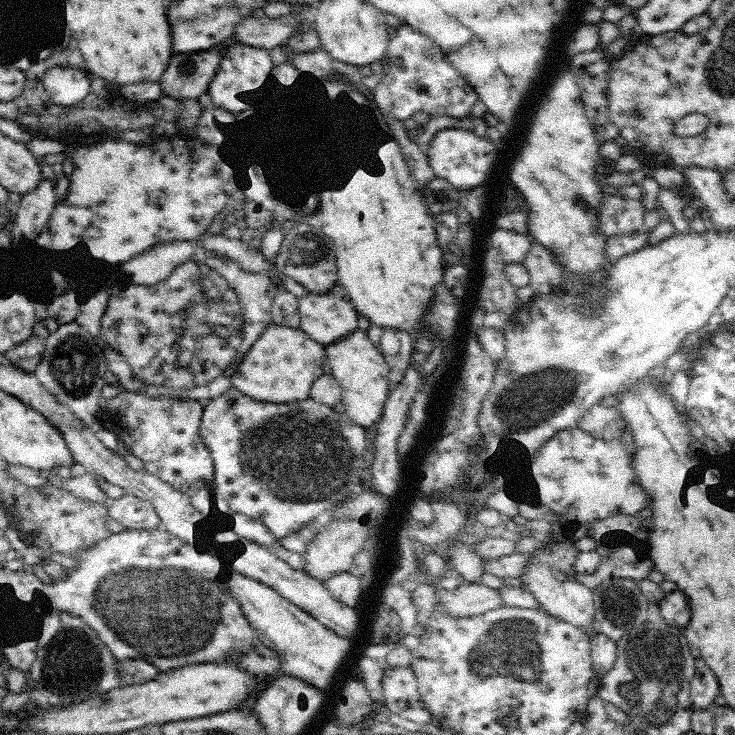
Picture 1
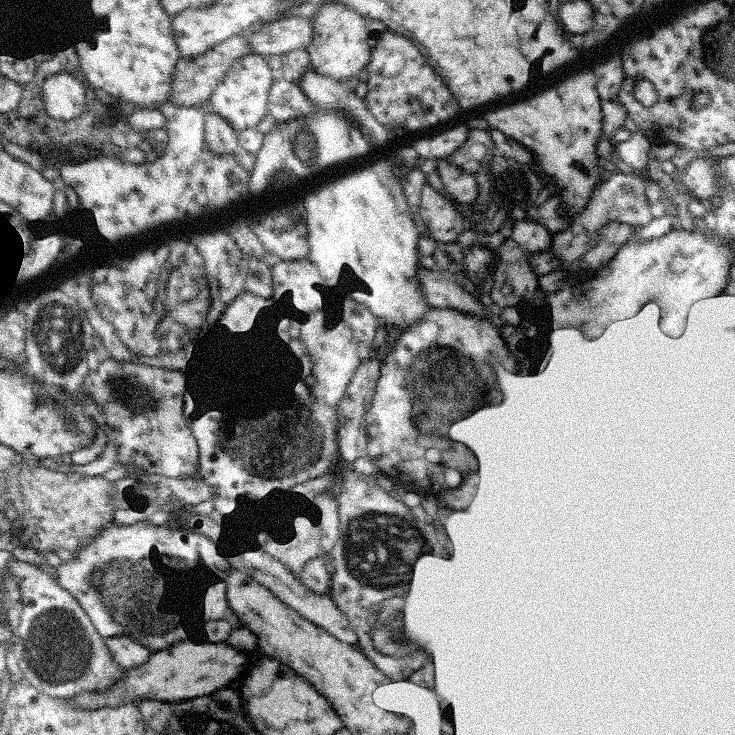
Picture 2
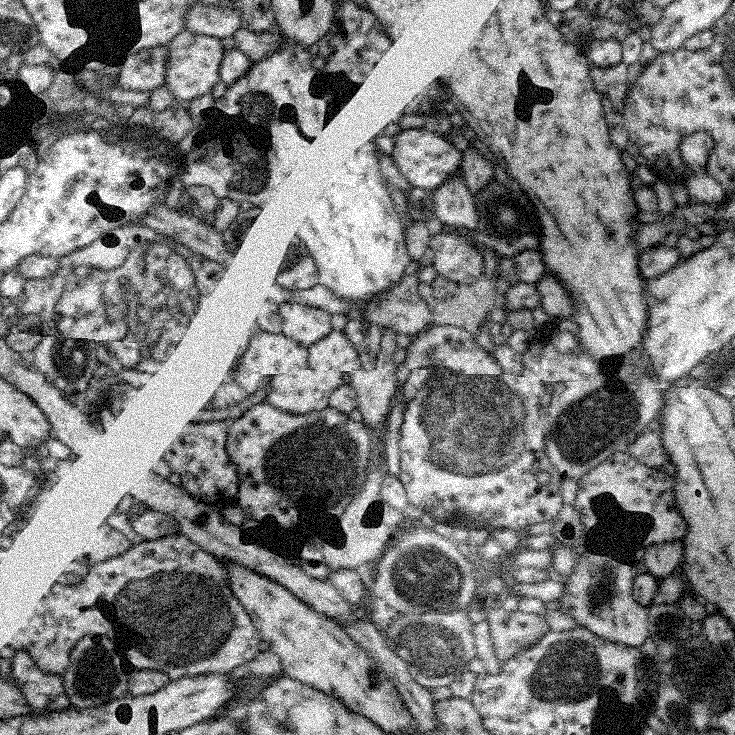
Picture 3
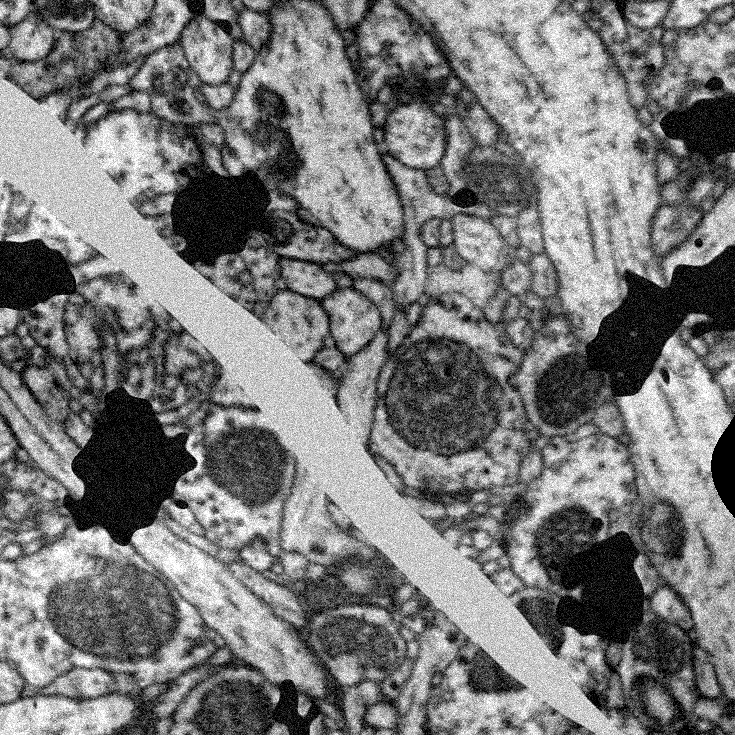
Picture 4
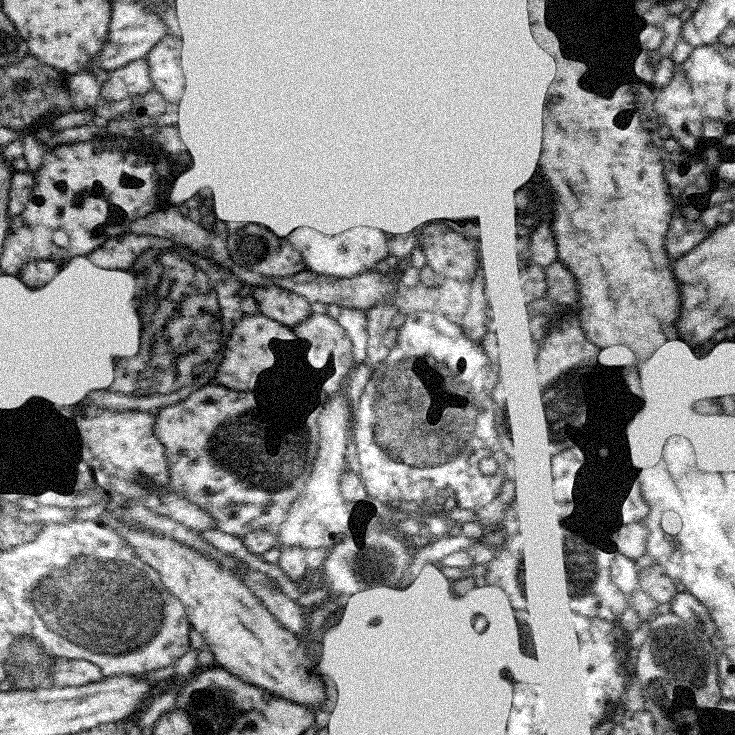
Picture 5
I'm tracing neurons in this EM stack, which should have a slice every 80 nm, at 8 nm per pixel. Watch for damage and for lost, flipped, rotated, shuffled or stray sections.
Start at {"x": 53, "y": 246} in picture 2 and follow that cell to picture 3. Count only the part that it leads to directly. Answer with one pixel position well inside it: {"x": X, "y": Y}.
{"x": 12, "y": 185}

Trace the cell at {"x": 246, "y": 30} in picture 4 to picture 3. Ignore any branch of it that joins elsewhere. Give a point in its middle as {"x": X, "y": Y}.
{"x": 256, "y": 45}

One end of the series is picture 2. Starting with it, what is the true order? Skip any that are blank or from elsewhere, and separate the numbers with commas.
2, 1, 3, 5, 4

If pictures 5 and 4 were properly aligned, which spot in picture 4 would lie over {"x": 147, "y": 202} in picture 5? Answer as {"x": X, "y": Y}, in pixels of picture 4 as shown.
{"x": 181, "y": 183}

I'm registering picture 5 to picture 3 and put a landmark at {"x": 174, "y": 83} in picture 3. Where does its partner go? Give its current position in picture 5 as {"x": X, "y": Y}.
{"x": 170, "y": 90}

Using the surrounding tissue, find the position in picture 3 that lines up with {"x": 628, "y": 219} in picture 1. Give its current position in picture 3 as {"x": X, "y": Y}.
{"x": 650, "y": 243}

